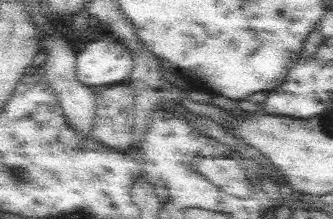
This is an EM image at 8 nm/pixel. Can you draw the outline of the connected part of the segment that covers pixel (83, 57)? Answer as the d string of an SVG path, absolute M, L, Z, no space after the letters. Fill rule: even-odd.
M108 35L78 53L78 79L93 89L126 82L134 65L134 54L116 37Z

